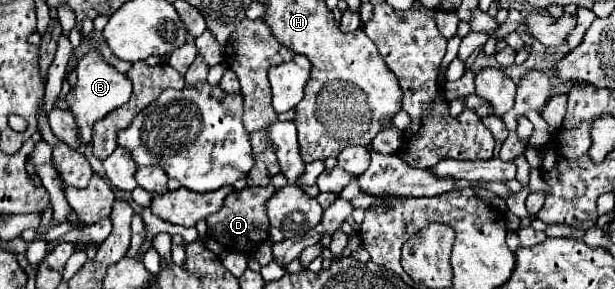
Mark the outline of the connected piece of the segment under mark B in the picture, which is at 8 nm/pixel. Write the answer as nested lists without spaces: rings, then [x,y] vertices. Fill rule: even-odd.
[[[89,50],[77,64],[77,86],[73,92],[67,94],[67,108],[73,112],[79,130],[81,130],[81,140],[83,144],[91,142],[93,138],[93,126],[95,122],[99,122],[103,116],[107,116],[109,112],[117,110],[119,106],[123,106],[129,98],[131,98],[131,80],[117,72],[103,56],[99,50]]]

